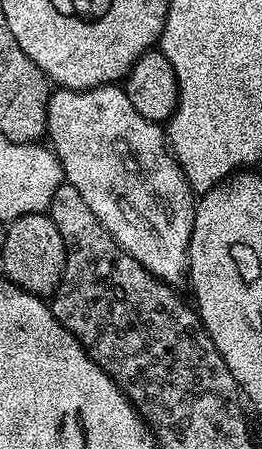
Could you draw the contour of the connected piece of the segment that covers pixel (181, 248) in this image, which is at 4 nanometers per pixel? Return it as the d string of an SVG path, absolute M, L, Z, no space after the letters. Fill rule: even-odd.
M105 84L83 92L58 88L51 91L46 107L46 136L58 157L65 183L80 190L84 202L88 202L88 210L100 218L115 242L163 284L178 286L181 280L183 283L190 266L196 192L170 150L163 125L137 112L136 106L128 102L125 87L118 84Z

